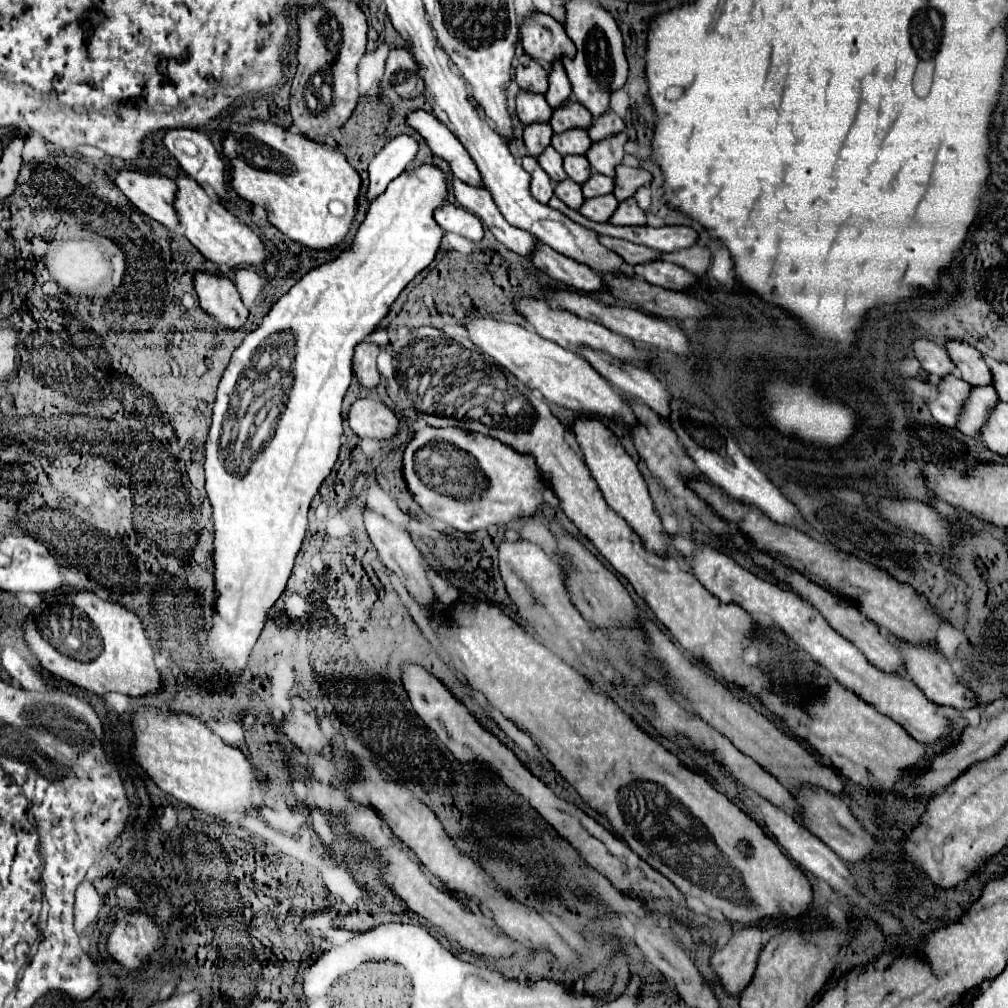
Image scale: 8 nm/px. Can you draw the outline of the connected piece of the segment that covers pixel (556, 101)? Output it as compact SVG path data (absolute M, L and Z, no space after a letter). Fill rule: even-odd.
M562 64L552 66L548 82L550 82L550 88L548 88L546 102L556 110L562 104L566 104L566 100L570 100L570 96L572 96L572 84L570 84L570 80L568 80L566 70L564 70Z

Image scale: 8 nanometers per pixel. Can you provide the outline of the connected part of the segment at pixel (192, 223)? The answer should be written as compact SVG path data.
M182 174L176 180L176 210L180 216L180 224L184 228L184 236L198 248L198 252L214 262L220 270L236 270L242 266L256 266L264 264L272 252L262 244L260 236L252 232L246 224L242 224L232 212L228 212L218 200L210 198L190 176Z

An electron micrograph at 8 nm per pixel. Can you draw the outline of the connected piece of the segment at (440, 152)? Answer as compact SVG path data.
M416 110L408 116L408 124L428 142L436 156L444 158L450 164L456 178L460 178L468 186L484 188L480 170L476 168L474 160L466 152L466 148L452 136L452 132L448 132L448 128L440 124L440 120L436 120L436 116L426 110Z

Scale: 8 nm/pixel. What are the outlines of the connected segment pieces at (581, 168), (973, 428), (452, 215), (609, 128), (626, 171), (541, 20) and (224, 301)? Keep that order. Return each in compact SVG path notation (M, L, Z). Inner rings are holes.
M566 156L564 158L564 170L578 184L584 184L592 176L590 162L584 156Z
M972 386L968 400L964 402L956 428L972 438L978 438L976 432L980 432L980 424L984 424L984 416L988 416L988 408L996 404L996 392L992 386Z
M444 204L442 208L438 208L434 212L434 218L436 222L446 230L446 232L454 232L454 234L460 234L468 240L474 240L474 242L480 242L482 236L484 236L484 226L482 222L470 214L468 210L460 208L460 206L454 206L454 204Z
M608 112L608 116L600 116L600 120L596 120L592 128L588 128L588 136L592 138L592 142L600 142L622 130L624 130L624 120L618 114Z
M620 166L616 168L616 188L614 188L614 196L624 202L630 196L634 196L634 192L646 184L652 182L652 174L644 168L628 168L628 166Z
M540 12L520 24L520 36L524 52L538 62L546 62L544 66L552 66L556 60L572 58L576 54L562 24Z
M198 272L194 276L194 286L202 310L212 316L220 328L240 330L246 324L248 308L242 304L236 286L228 278Z

